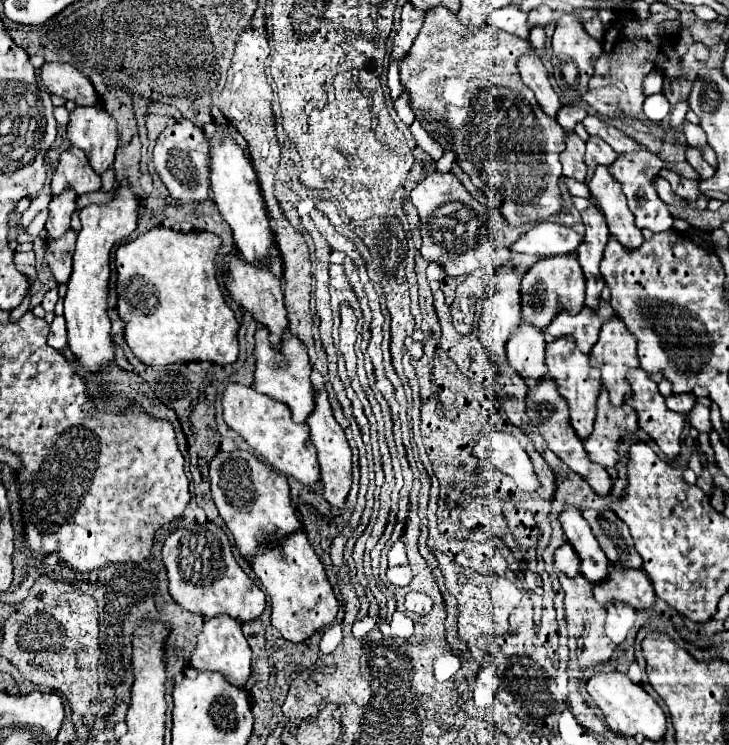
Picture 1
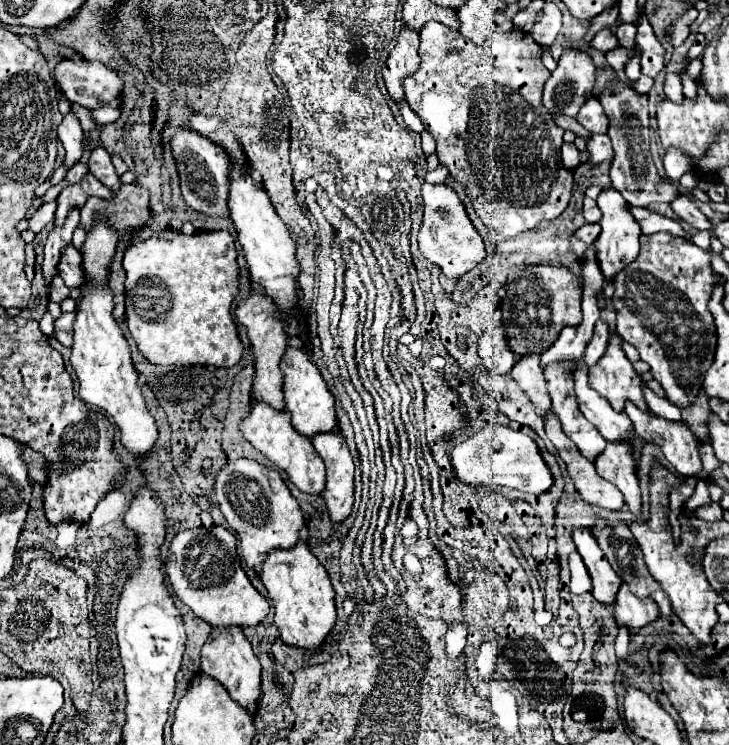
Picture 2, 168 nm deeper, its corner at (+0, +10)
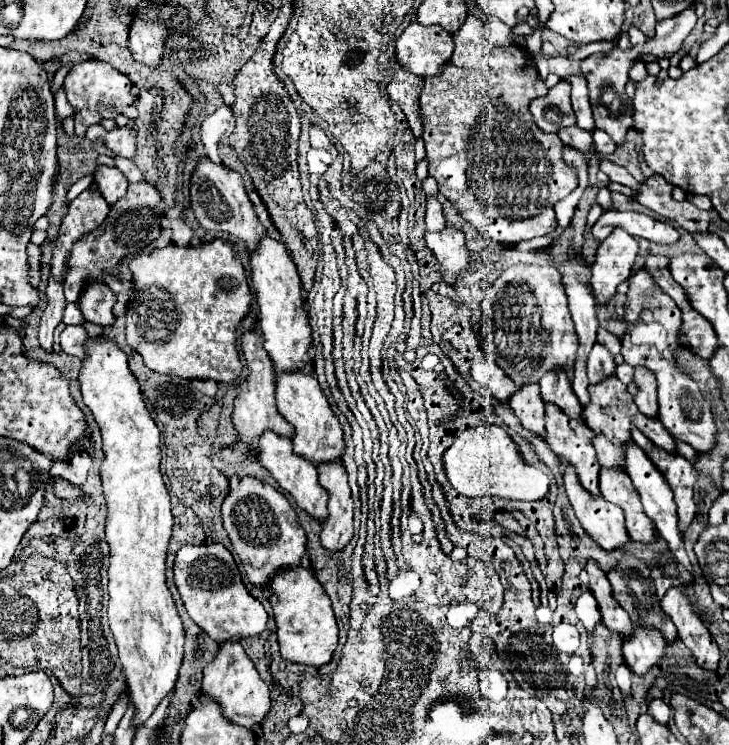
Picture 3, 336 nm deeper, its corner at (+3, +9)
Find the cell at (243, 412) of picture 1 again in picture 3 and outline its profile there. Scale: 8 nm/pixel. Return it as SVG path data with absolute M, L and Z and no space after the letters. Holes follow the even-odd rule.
M265 431L259 439L259 463L273 475L273 479L279 483L279 487L285 489L295 499L297 507L301 507L303 511L309 513L309 517L323 521L325 515L329 515L327 513L329 495L317 481L317 469L313 467L313 463L309 463L307 459L293 453L291 439L285 439L285 437L279 437L277 433Z

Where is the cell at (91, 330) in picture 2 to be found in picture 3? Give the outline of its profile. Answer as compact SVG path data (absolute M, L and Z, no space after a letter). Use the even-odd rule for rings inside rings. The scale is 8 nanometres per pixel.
M89 339L87 341L87 359L83 359L83 367L79 373L83 403L91 409L103 437L103 463L101 463L101 483L103 495L107 501L107 521L105 521L105 535L109 543L109 625L119 649L119 657L123 655L123 673L127 679L127 687L131 693L131 703L137 707L135 727L139 727L161 699L175 687L177 673L183 659L183 623L171 599L171 591L165 583L165 553L171 539L171 507L169 507L169 493L165 489L159 461L161 461L161 437L159 429L149 415L137 379L127 367L127 355L113 345L111 339Z

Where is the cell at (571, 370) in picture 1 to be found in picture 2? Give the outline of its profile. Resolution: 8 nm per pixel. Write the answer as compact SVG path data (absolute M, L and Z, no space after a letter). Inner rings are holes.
M572 360L568 364L548 364L544 374L548 380L548 392L552 398L552 410L558 414L560 422L562 422L562 430L566 432L566 436L578 446L578 450L588 458L594 460L600 452L604 452L606 448L606 440L600 436L600 432L596 432L596 428L592 428L592 424L588 424L588 420L584 420L584 414L580 412L578 404L576 404L576 392L574 392L574 374L576 370L580 370L582 360Z

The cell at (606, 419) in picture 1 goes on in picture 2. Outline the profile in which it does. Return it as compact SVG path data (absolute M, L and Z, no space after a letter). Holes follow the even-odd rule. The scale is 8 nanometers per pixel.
M628 440L606 442L606 450L596 456L596 470L602 478L616 484L624 494L628 508L638 514L640 512L640 488L636 480L634 466L634 450Z

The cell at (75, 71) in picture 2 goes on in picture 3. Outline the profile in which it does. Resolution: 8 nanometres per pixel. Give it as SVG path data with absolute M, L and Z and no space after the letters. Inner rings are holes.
M89 59L89 61L73 65L73 69L65 77L63 85L65 85L67 99L69 99L69 103L73 105L75 111L93 109L93 111L101 113L101 117L105 117L105 119L119 117L123 107L133 105L137 101L137 97L131 93L133 83L129 81L129 77L123 75L121 71L113 69L111 65L107 65L103 61L97 61L97 59Z

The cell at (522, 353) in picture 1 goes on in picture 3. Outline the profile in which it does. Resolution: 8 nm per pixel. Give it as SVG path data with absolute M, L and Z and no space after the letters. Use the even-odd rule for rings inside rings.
M523 385L517 389L509 401L509 407L521 421L523 429L545 437L545 403L539 395L539 385Z

